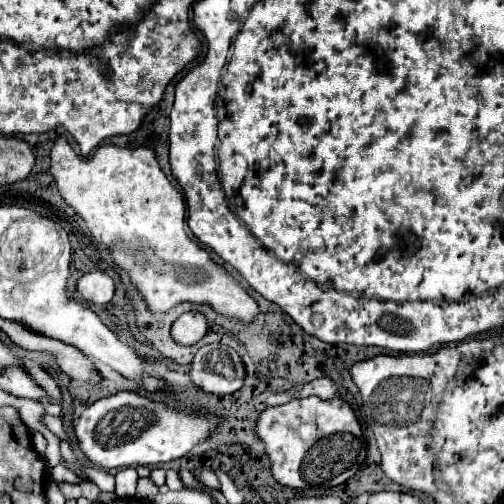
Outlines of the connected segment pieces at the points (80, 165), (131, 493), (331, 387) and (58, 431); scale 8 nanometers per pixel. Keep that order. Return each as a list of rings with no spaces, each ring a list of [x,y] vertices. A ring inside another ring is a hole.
[[[59,137],[55,141],[55,147],[51,149],[51,173],[63,199],[75,209],[79,217],[85,219],[89,231],[93,233],[93,239],[99,245],[111,249],[115,265],[129,273],[133,285],[145,297],[151,311],[169,311],[181,301],[193,301],[209,303],[215,311],[229,317],[239,317],[245,323],[249,323],[259,313],[255,299],[251,299],[245,289],[241,289],[219,265],[215,265],[205,249],[201,249],[187,237],[184,196],[161,171],[151,149],[121,149],[113,145],[103,145],[95,151],[91,159],[85,159],[79,157],[63,137]]]
[[[133,467],[119,469],[115,475],[115,495],[117,497],[135,497],[135,485],[137,485],[137,471]]]
[[[319,377],[319,379],[303,385],[301,397],[305,397],[305,395],[317,395],[321,399],[333,399],[337,395],[337,389],[329,377]]]
[[[45,415],[43,423],[45,423],[45,425],[49,427],[49,431],[51,431],[53,435],[57,435],[61,441],[69,441],[69,435],[65,433],[65,429],[63,429],[63,423],[61,423],[61,419],[59,419],[59,417],[53,417],[53,415]]]

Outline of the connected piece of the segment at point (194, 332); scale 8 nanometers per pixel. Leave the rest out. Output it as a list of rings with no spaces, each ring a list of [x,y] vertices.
[[[189,311],[189,313],[183,313],[173,323],[171,335],[179,345],[193,345],[207,333],[207,329],[209,329],[207,317],[201,311]]]

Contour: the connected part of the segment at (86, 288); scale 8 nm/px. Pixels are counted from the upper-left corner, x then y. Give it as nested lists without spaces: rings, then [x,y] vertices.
[[[93,271],[85,273],[77,281],[77,289],[83,293],[87,301],[93,301],[97,305],[107,305],[115,295],[115,281],[103,271]]]

